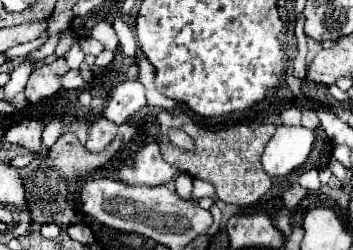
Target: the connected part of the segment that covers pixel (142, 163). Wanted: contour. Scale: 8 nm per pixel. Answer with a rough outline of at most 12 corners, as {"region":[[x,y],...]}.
{"region":[[156,144],[122,164],[116,178],[138,186],[170,182],[176,168]]}

